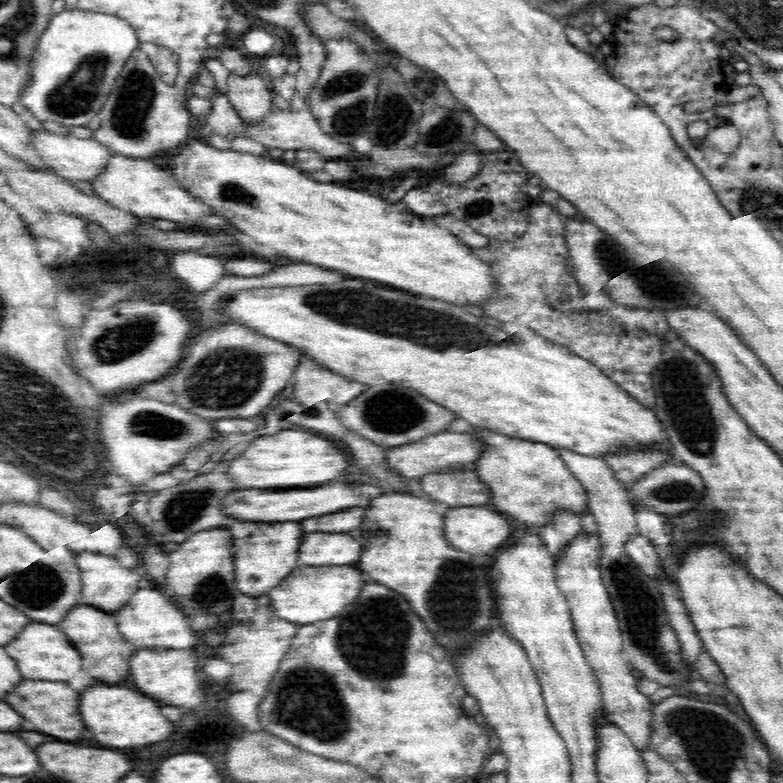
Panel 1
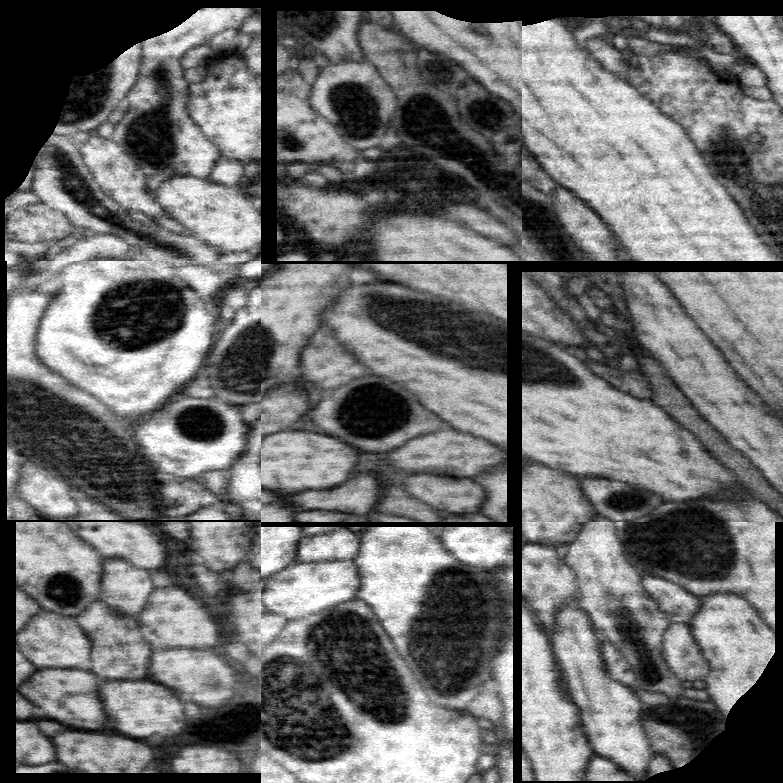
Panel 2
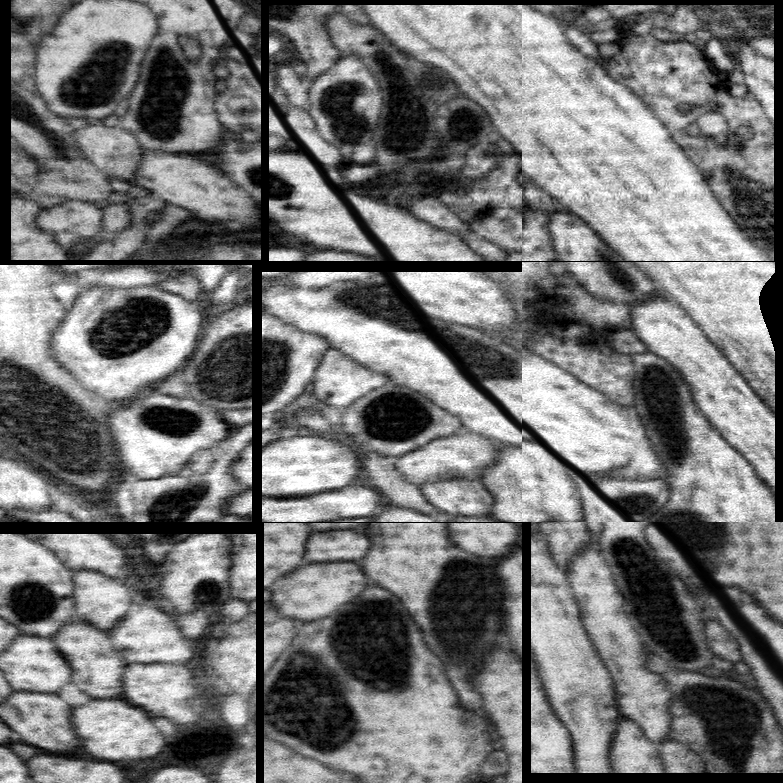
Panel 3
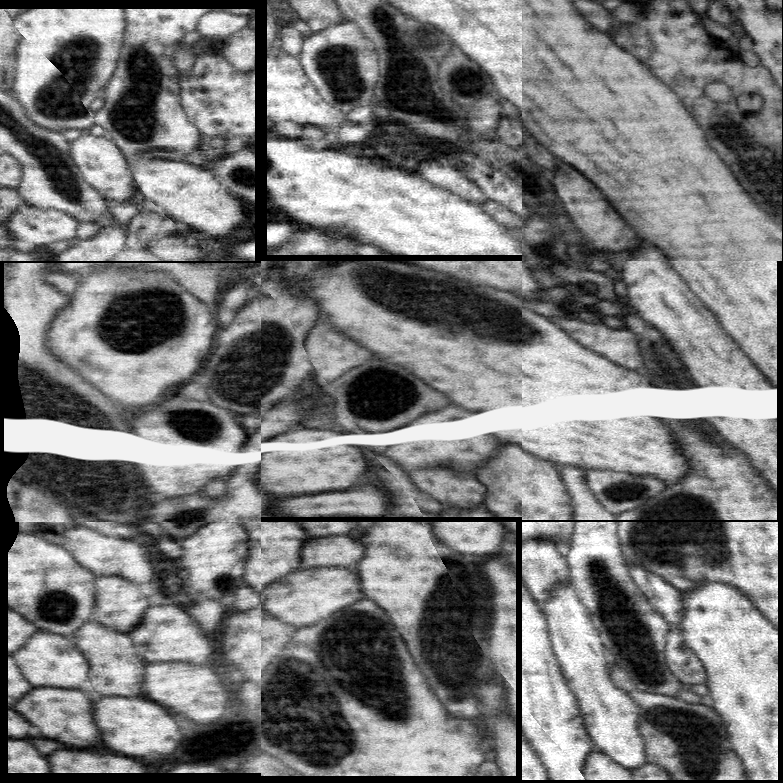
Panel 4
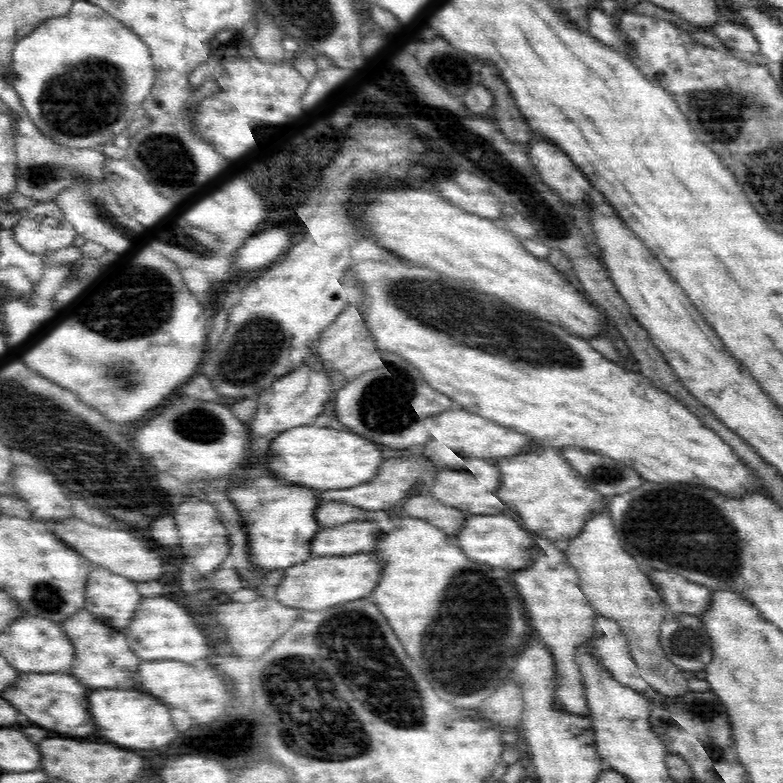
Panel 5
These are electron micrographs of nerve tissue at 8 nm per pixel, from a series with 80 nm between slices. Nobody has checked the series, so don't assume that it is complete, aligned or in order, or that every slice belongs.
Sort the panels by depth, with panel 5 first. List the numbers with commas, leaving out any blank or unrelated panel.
5, 2, 4, 3, 1

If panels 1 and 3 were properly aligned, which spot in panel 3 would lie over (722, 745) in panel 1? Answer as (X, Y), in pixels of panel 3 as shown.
(738, 725)

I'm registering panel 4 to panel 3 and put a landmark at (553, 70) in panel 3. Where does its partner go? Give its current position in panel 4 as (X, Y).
(559, 40)

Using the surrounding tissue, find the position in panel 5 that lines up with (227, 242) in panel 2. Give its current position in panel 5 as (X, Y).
(214, 224)

